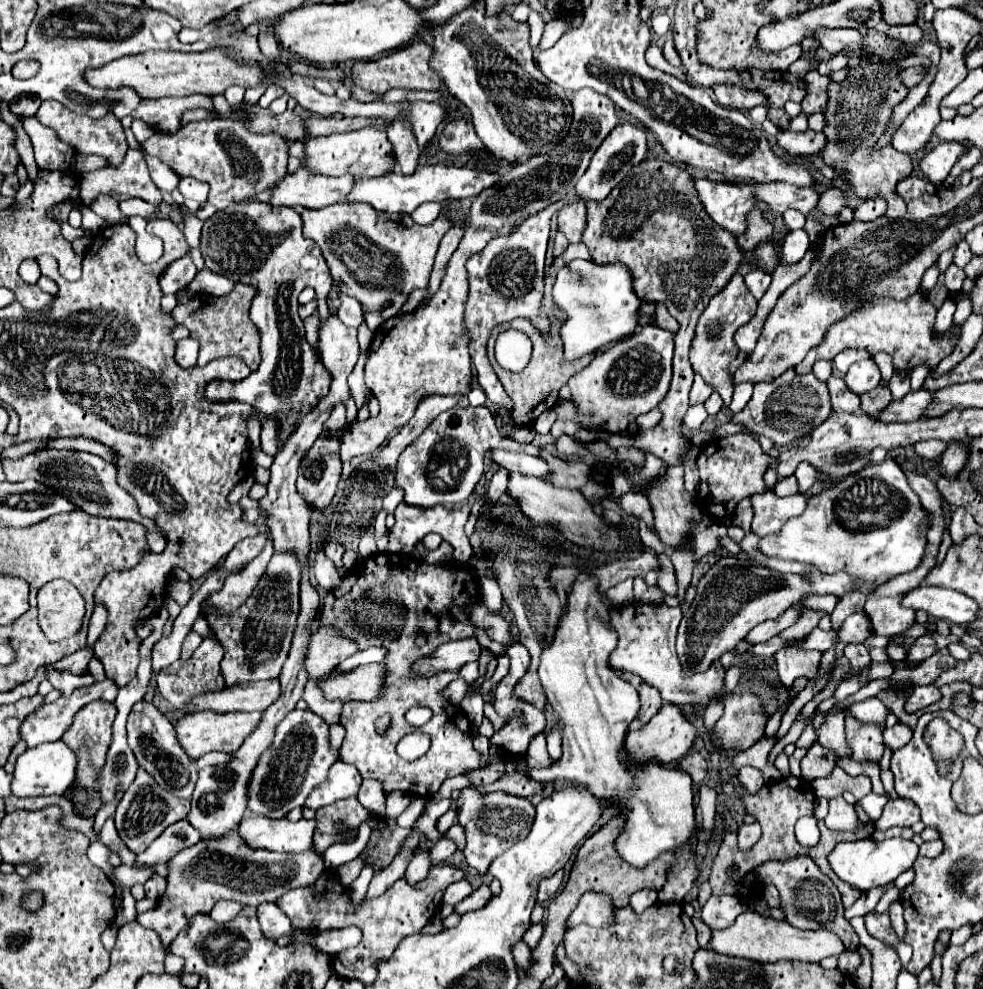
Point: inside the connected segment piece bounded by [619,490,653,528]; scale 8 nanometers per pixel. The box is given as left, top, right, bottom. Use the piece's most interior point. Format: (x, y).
(636, 504)

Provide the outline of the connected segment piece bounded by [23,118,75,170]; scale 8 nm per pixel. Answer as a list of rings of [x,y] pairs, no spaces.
[[[23,118],[23,128],[33,142],[35,160],[41,170],[67,170],[71,166],[75,150],[61,142],[51,128],[39,124],[37,118]]]

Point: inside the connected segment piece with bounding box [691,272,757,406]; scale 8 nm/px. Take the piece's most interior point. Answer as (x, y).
(714, 350)

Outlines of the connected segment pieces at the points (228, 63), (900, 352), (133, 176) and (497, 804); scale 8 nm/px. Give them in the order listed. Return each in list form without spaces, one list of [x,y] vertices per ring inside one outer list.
[[[203,50],[203,52],[143,52],[137,56],[125,56],[113,60],[101,68],[87,70],[83,74],[89,86],[93,88],[111,88],[121,86],[133,88],[141,98],[165,98],[165,96],[189,96],[189,94],[223,94],[231,84],[239,86],[257,86],[263,80],[263,70],[257,66],[239,66],[223,50]]]
[[[915,292],[907,300],[895,300],[895,298],[873,298],[869,302],[863,302],[861,308],[851,312],[847,318],[841,318],[839,322],[831,324],[823,342],[809,350],[805,360],[795,366],[797,374],[811,372],[811,366],[819,358],[833,360],[835,354],[839,354],[845,348],[865,348],[869,354],[887,352],[895,358],[895,370],[911,370],[913,366],[927,362],[931,368],[935,368],[945,356],[949,356],[959,340],[959,330],[953,334],[953,338],[935,338],[933,334],[933,322],[935,322],[935,306],[919,292]]]
[[[129,148],[125,158],[117,168],[105,168],[105,170],[91,170],[83,176],[79,176],[79,184],[81,184],[81,202],[85,206],[91,206],[99,194],[105,196],[113,196],[117,202],[121,200],[129,200],[129,198],[141,198],[153,206],[159,206],[163,202],[163,196],[159,192],[159,188],[153,184],[147,164],[143,160],[143,154],[139,150]]]
[[[463,788],[463,802],[457,802],[457,806],[459,806],[459,822],[465,826],[467,832],[465,860],[481,876],[487,874],[487,868],[495,860],[495,856],[503,854],[515,842],[523,840],[529,834],[531,822],[535,820],[535,808],[527,798],[523,800],[519,796],[507,796],[499,792],[479,794],[473,788]]]

